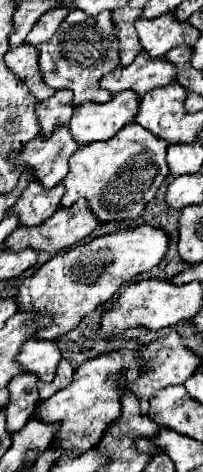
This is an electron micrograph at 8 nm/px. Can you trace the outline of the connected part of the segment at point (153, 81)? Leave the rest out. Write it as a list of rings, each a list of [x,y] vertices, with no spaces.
[[[138,55],[132,65],[124,69],[114,69],[100,79],[100,87],[108,93],[116,95],[120,91],[136,91],[136,95],[144,95],[156,87],[164,87],[172,83],[172,63],[164,63],[164,59],[146,59],[148,55]]]

